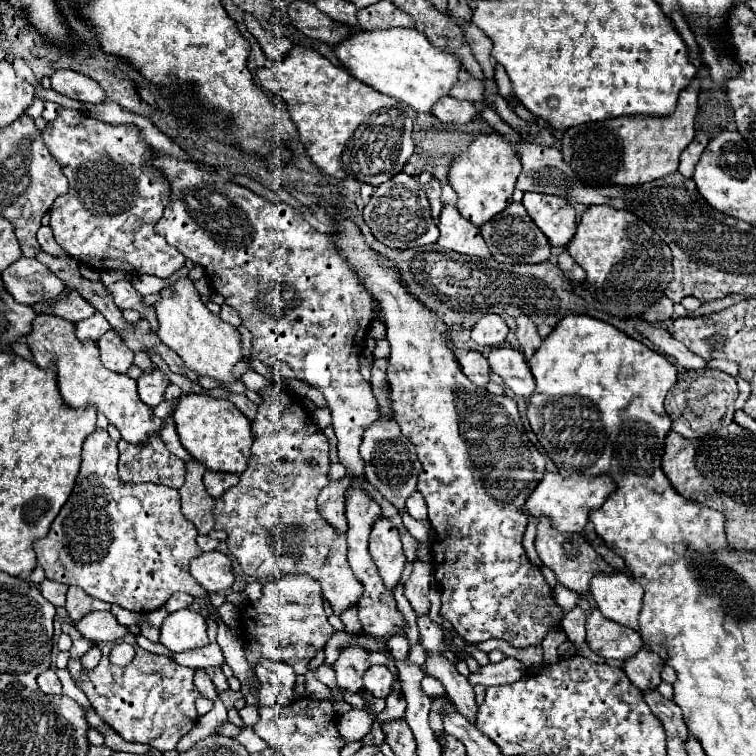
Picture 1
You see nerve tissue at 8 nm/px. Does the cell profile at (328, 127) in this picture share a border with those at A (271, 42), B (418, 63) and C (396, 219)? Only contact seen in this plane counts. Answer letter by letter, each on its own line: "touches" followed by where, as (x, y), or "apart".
A: touches (282, 57)
B: touches (377, 90)
C: touches (389, 178)

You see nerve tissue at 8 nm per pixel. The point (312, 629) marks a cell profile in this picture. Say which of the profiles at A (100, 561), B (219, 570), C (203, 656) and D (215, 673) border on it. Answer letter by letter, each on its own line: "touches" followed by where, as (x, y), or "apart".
A: touches (243, 654)
B: apart
C: apart
D: apart

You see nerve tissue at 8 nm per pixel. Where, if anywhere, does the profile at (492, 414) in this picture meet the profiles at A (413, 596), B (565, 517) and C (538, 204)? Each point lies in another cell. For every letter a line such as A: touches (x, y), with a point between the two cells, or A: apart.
A: touches (433, 571)
B: touches (530, 494)
C: apart

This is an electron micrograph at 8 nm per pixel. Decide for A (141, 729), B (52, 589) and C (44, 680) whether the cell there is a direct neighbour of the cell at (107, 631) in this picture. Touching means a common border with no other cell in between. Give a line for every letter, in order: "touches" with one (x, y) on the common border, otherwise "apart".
A: touches (82, 634)
B: apart
C: apart

